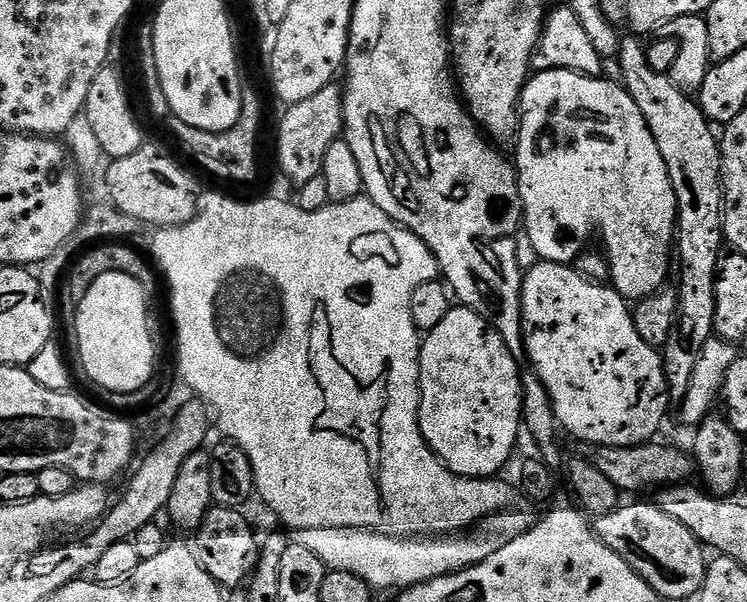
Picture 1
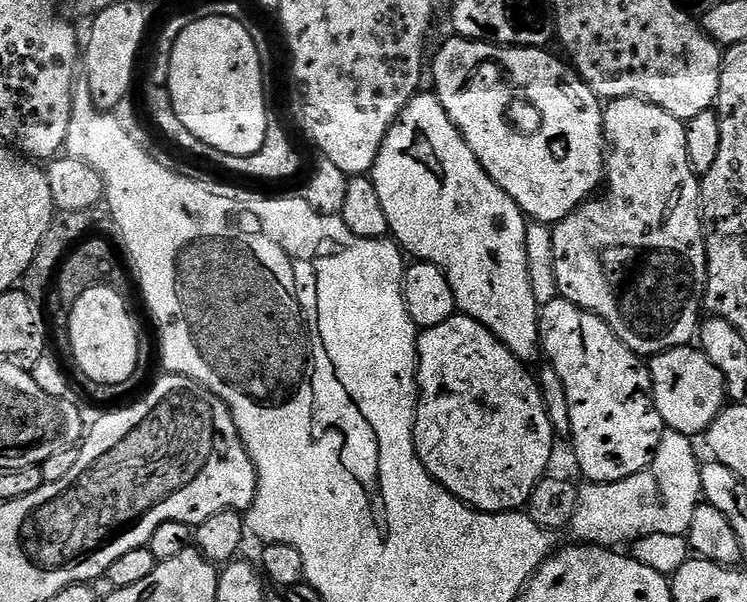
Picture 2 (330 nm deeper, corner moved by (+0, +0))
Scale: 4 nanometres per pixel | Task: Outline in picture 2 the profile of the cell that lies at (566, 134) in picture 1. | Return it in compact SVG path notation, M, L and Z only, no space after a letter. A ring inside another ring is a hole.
M451 39L446 41L437 50L436 57L433 60L431 57L430 60L430 68L432 64L432 84L436 87L433 88L434 95L438 98L438 102L442 104L442 110L446 110L450 122L454 122L454 126L462 134L462 138L466 138L474 158L478 158L478 162L482 162L486 174L490 174L490 178L494 178L494 182L498 182L498 186L502 186L502 190L506 190L506 194L510 194L510 198L514 198L516 205L524 211L525 217L538 224L554 226L562 218L566 218L572 213L579 204L592 199L594 193L603 183L604 110L600 97L594 94L594 90L590 90L590 86L586 86L586 82L579 76L575 68L565 63L559 55L557 55L558 57L551 56L551 51L543 48L501 47L501 45L482 40Z

